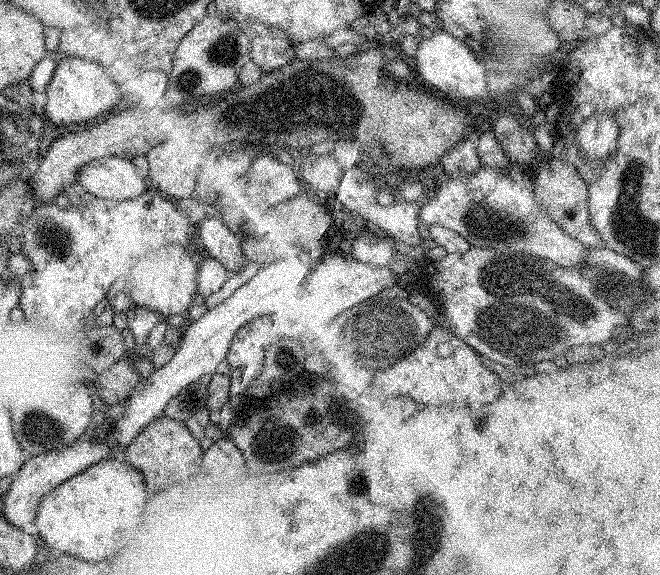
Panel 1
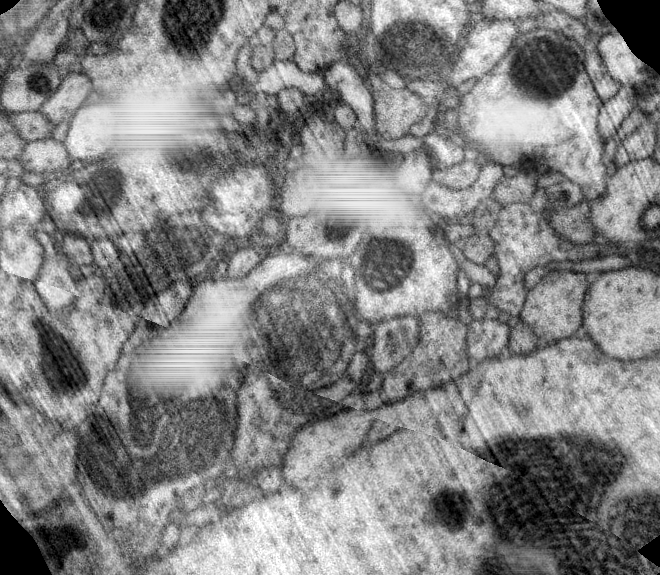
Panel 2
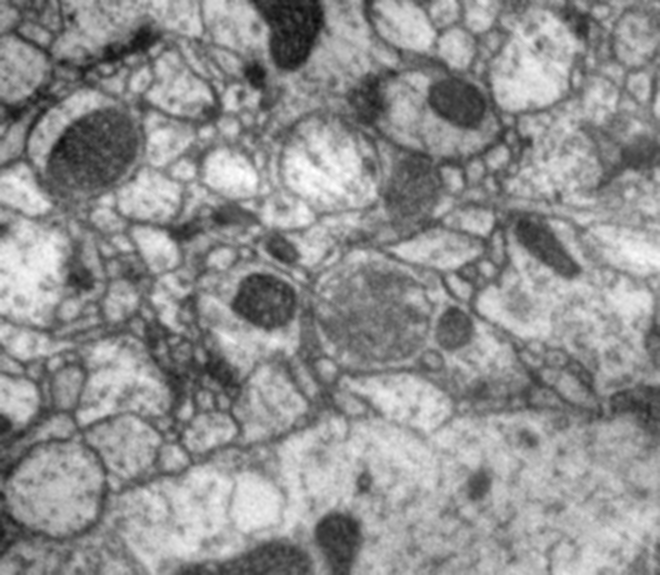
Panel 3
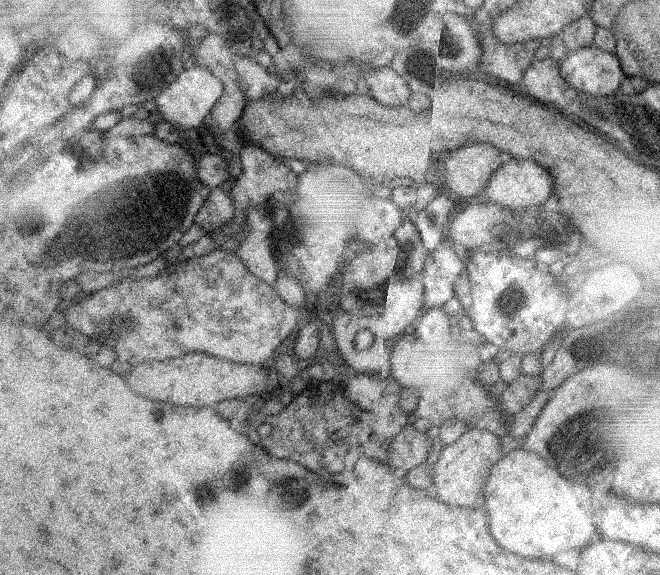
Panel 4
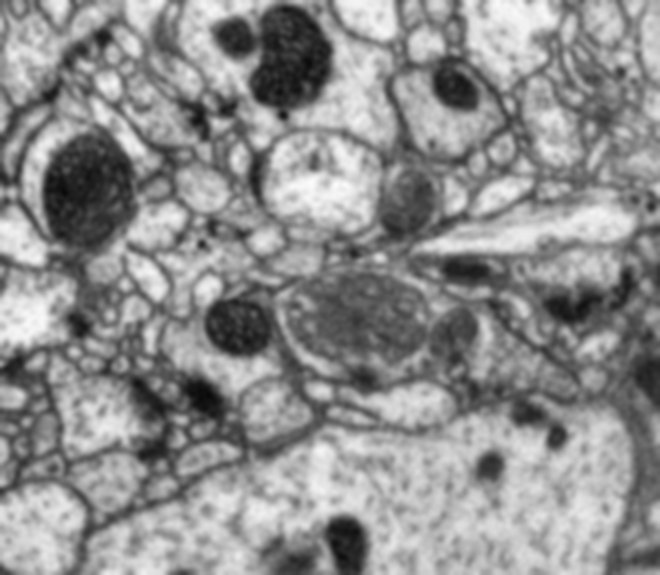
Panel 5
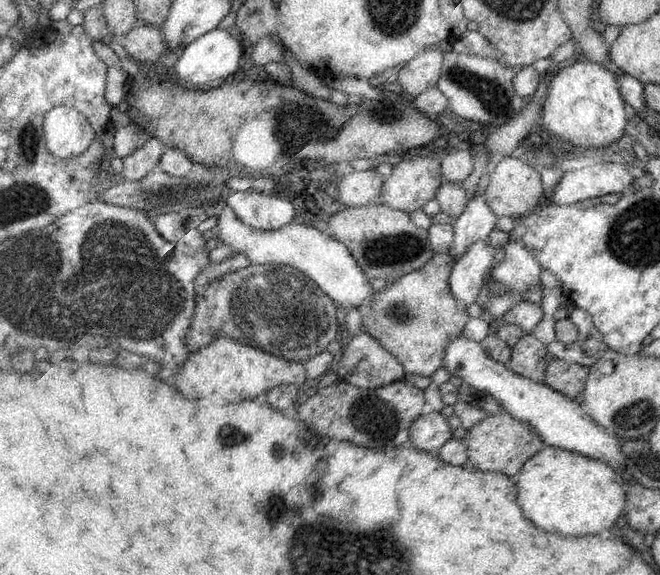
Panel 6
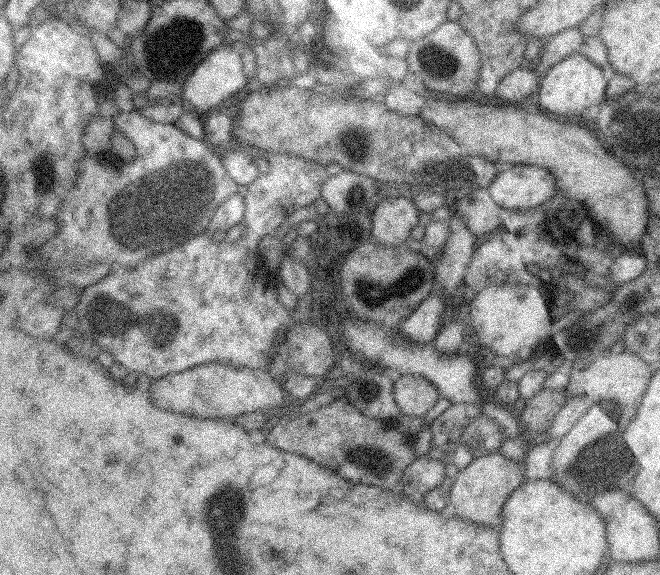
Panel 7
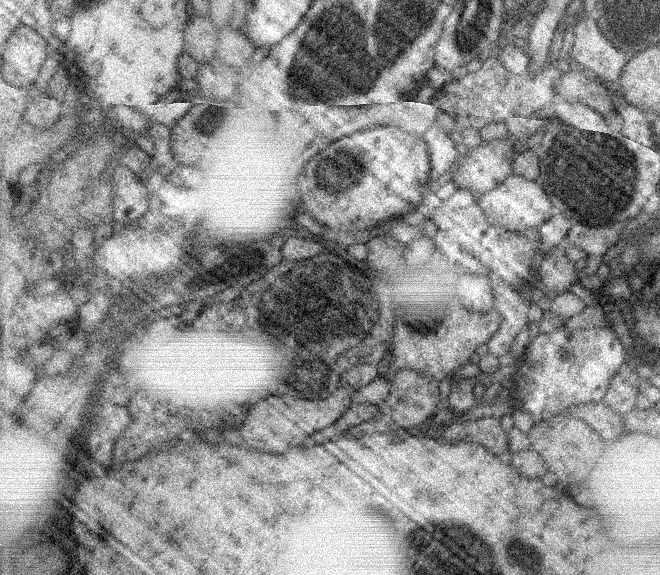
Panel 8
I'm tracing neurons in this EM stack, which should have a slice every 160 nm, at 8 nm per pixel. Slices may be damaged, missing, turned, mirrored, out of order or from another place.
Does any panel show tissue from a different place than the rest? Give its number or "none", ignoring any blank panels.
none

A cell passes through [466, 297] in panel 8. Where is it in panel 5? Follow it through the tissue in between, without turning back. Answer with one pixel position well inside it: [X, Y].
[206, 292]

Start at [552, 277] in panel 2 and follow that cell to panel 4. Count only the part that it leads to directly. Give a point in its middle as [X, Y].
[461, 474]

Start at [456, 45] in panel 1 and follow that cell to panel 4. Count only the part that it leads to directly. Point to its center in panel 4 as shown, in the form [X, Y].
[192, 98]

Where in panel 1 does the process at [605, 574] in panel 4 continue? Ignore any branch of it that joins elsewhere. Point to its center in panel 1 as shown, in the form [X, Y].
[0, 543]

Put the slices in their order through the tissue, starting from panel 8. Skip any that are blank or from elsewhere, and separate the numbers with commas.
8, 5, 3, 2, 6, 1, 7, 4

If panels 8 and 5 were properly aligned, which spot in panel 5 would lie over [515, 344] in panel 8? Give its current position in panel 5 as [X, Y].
[149, 374]

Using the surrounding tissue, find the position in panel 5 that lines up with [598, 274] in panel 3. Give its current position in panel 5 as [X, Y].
[599, 234]

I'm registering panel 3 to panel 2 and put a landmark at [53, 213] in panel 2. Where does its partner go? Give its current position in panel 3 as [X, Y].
[506, 102]

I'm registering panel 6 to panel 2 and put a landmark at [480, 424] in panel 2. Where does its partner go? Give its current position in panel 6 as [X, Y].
[381, 491]

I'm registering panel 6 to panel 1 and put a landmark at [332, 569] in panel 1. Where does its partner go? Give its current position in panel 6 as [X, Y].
[319, 562]

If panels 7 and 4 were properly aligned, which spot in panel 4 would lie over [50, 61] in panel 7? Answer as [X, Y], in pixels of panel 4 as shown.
[46, 82]

